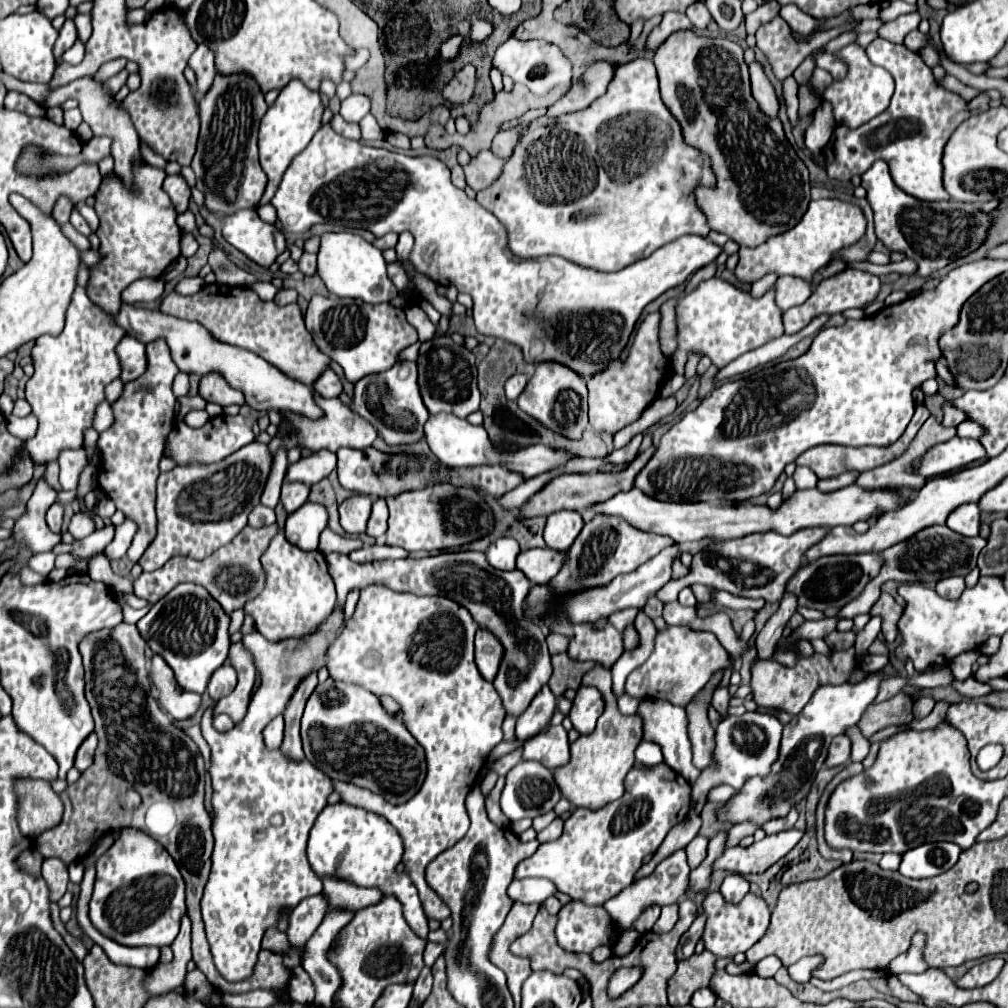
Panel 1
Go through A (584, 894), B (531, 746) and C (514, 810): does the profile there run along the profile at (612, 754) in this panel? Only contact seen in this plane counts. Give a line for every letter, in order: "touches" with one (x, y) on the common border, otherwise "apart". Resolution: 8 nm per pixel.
A: touches (609, 801)
B: touches (568, 758)
C: touches (556, 784)

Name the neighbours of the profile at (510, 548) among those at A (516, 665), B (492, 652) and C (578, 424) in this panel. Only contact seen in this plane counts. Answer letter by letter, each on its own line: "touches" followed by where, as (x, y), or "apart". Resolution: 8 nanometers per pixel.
A: touches (496, 567)
B: apart
C: apart

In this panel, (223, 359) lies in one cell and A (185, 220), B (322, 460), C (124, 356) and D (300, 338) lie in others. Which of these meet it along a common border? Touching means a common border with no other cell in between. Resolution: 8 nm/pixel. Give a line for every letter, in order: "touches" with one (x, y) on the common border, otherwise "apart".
A: apart
B: apart
C: touches (136, 339)
D: touches (235, 345)

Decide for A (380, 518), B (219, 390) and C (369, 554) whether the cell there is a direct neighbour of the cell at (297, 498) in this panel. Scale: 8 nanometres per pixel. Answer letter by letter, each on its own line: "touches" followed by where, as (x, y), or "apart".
A: apart
B: apart
C: apart

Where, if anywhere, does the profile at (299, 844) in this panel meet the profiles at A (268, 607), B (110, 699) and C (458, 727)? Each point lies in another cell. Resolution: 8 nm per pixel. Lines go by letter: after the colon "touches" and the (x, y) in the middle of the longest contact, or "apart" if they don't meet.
A: touches (292, 638)
B: touches (203, 921)
C: touches (327, 649)

